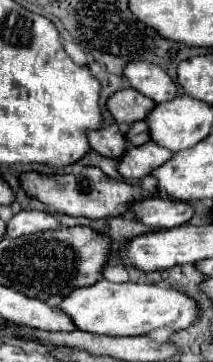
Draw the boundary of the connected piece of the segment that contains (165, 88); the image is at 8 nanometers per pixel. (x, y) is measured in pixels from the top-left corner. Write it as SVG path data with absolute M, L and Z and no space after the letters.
M129 63L123 71L123 77L129 81L129 87L141 91L155 103L169 101L177 95L175 83L155 63Z

